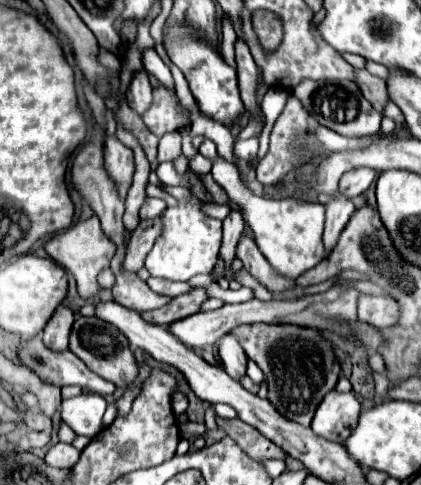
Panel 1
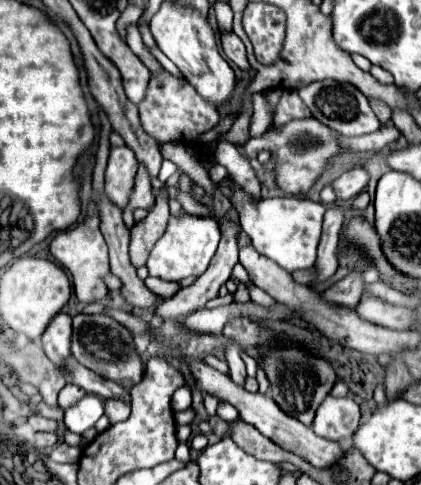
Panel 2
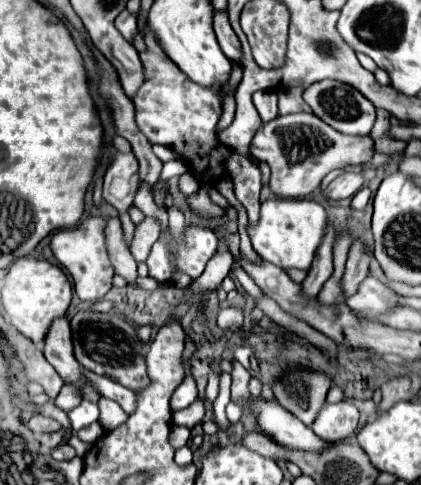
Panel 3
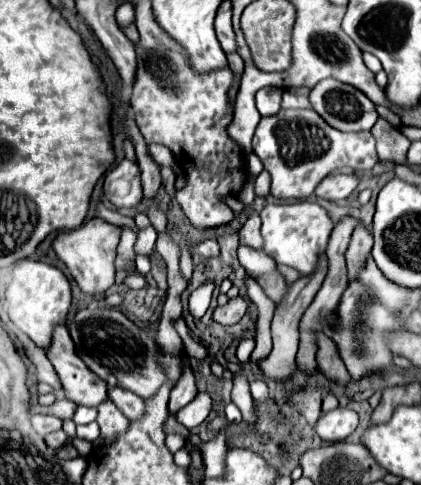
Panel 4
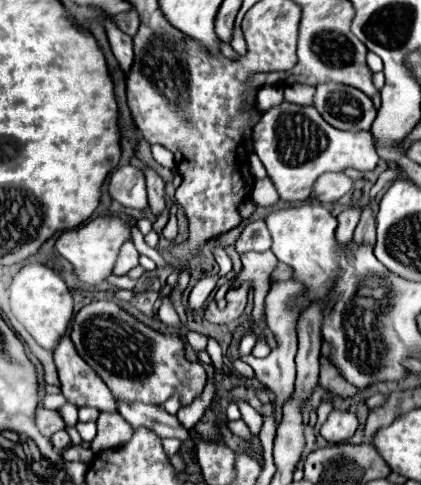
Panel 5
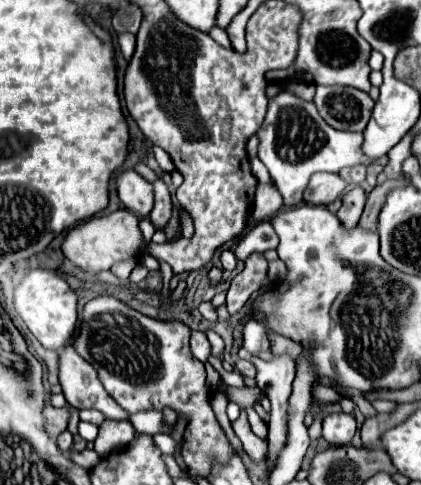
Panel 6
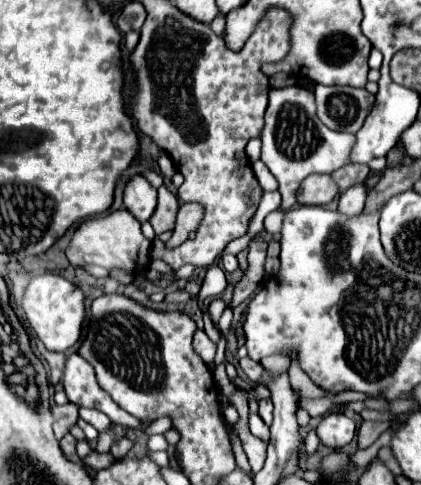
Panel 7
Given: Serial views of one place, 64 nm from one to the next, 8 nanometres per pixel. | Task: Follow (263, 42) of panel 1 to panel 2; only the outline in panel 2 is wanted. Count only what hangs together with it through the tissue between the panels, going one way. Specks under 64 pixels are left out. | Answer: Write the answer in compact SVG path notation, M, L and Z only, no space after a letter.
M252 2L244 8L242 26L254 46L254 54L262 64L274 64L280 58L286 32L286 16L282 8L264 2Z

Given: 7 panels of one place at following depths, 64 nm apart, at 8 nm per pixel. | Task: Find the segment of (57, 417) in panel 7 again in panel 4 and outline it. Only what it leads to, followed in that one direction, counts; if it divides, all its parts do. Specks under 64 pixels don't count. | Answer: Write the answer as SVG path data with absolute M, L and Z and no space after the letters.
M34 414L32 416L32 426L38 434L50 434L54 430L60 430L62 428L62 420L56 418L56 416L46 416L46 414Z

